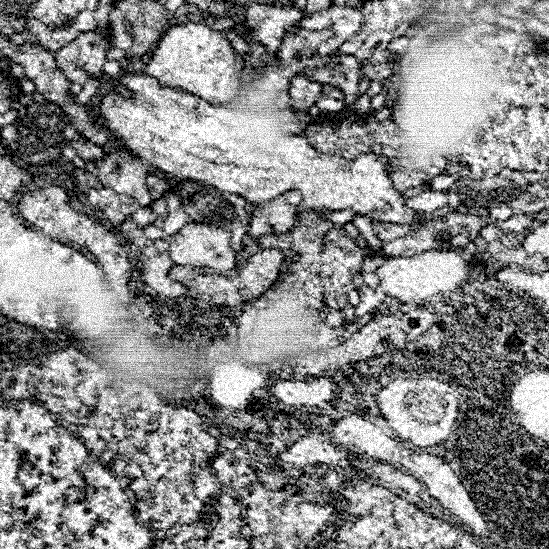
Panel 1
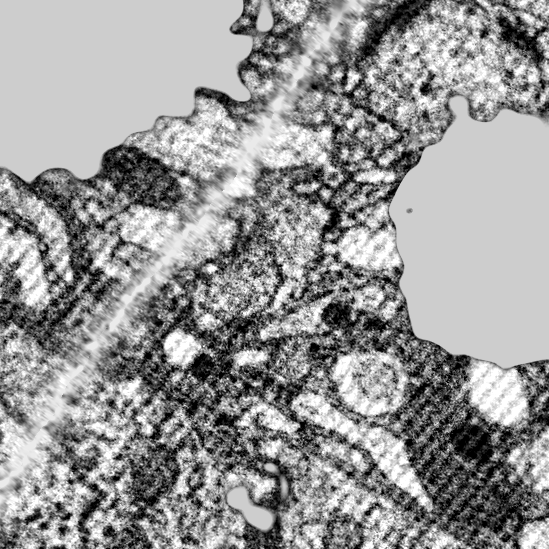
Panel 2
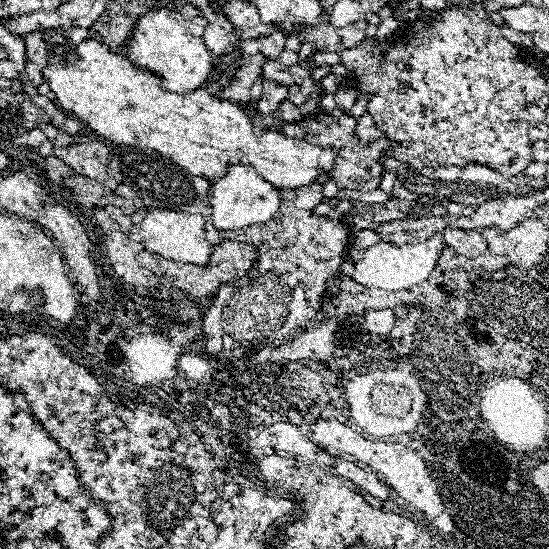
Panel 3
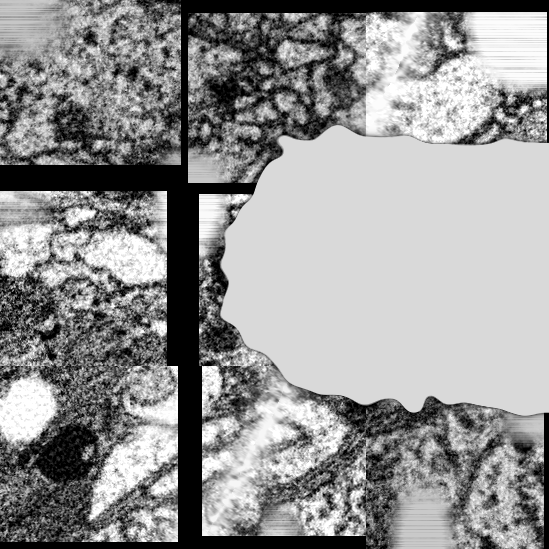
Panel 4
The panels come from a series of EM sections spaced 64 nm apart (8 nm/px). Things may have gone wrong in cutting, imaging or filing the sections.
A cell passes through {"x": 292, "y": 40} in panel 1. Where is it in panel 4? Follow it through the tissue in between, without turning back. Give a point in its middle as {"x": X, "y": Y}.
{"x": 289, "y": 55}

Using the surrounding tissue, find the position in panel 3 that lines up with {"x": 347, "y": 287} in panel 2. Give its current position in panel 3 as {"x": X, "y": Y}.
{"x": 360, "y": 307}

